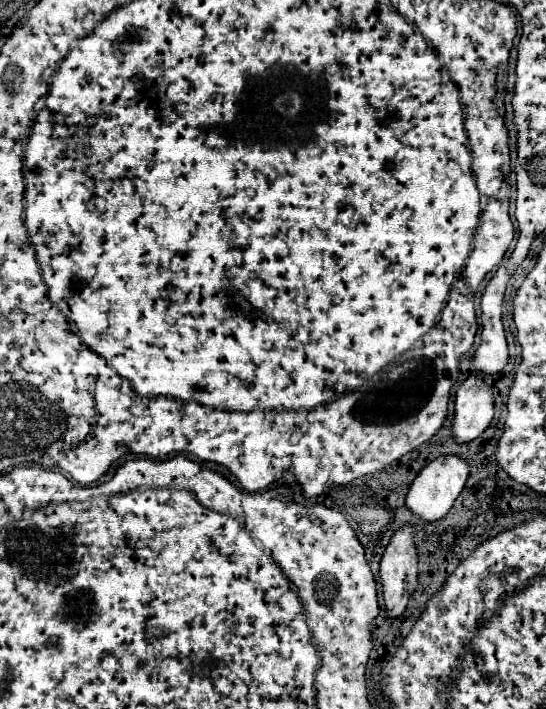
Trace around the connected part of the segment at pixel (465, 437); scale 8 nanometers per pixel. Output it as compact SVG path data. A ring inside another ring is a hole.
M470 375L454 397L452 439L456 443L470 443L484 433L494 417L494 393L476 375Z

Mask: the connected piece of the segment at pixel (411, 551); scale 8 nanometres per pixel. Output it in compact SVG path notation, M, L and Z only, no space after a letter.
M402 527L394 533L380 561L380 581L386 617L400 617L418 585L418 555L412 527Z

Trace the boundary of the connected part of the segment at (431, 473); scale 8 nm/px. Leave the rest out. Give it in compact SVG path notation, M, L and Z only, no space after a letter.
M454 455L438 457L432 463L428 463L412 481L406 493L406 507L420 519L420 523L434 523L452 509L456 497L464 489L466 479L468 479L468 463L464 459L454 457Z

